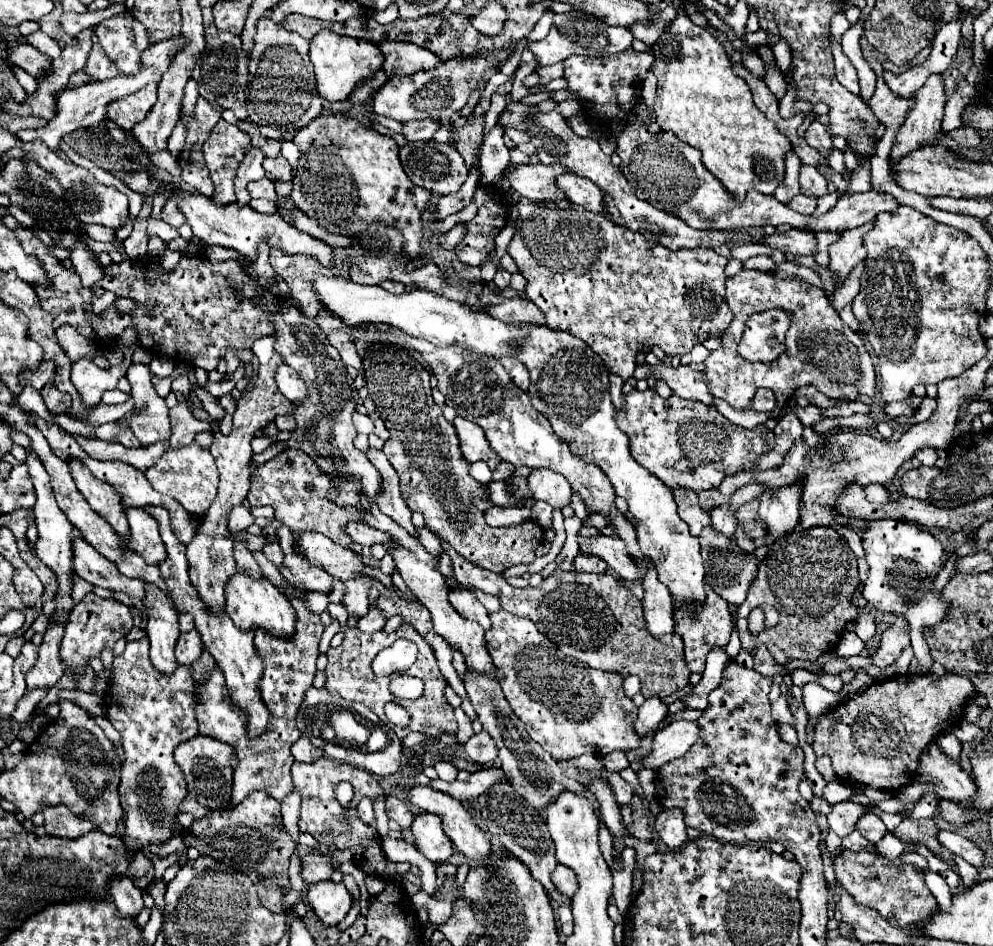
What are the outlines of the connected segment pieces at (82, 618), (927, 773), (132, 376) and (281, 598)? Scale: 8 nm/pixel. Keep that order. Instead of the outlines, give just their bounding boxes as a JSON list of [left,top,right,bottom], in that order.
[[61,593,133,679],[917,743,977,803],[127,363,171,447],[225,571,295,637]]

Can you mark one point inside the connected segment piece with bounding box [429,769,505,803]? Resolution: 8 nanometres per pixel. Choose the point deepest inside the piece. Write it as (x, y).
(477, 783)

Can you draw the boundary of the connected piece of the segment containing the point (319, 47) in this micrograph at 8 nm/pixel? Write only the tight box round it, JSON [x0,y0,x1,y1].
[309,31,383,103]

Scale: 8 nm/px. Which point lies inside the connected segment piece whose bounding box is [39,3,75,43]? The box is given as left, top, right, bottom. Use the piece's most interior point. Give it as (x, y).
(50, 25)

